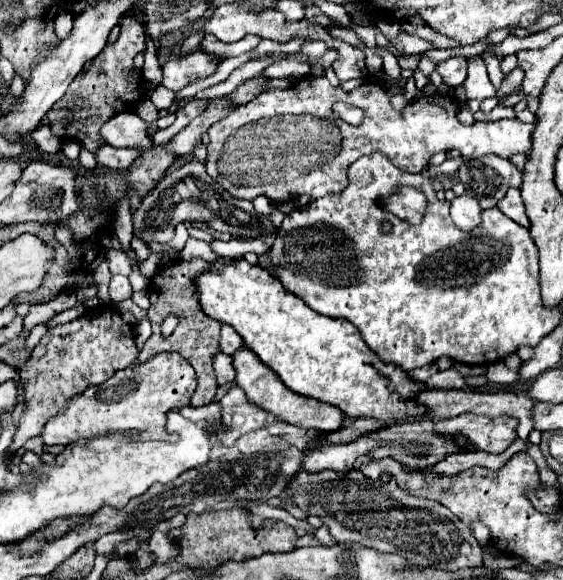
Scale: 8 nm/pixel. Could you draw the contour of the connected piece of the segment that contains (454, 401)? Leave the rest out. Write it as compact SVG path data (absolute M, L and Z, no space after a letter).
M427 389L423 393L417 395L417 403L427 405L431 411L431 419L441 421L441 419L449 419L461 413L475 413L475 415L487 415L487 417L517 417L519 419L519 437L527 439L529 433L533 431L533 419L529 417L529 413L533 413L533 405L537 405L537 401L529 401L529 397L521 397L521 393L513 393L513 391L499 391L499 393L481 393L481 391L465 391L465 389Z

